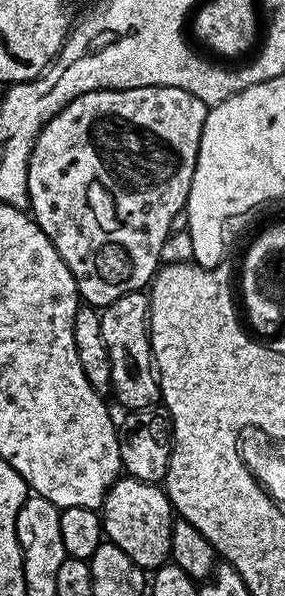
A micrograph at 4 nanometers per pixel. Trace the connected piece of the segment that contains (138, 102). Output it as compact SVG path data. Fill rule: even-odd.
M137 87L136 89L120 89L119 91L93 91L76 97L56 117L52 117L38 132L34 147L30 150L30 164L26 166L26 192L30 195L29 210L38 228L52 241L56 253L68 265L72 277L78 286L79 296L95 309L106 307L116 297L124 297L129 291L141 291L153 280L162 258L160 249L164 249L164 241L170 235L169 225L172 217L186 205L186 198L192 185L192 177L196 173L196 161L200 153L200 137L204 129L204 121L208 104L192 97L184 89L175 87Z

